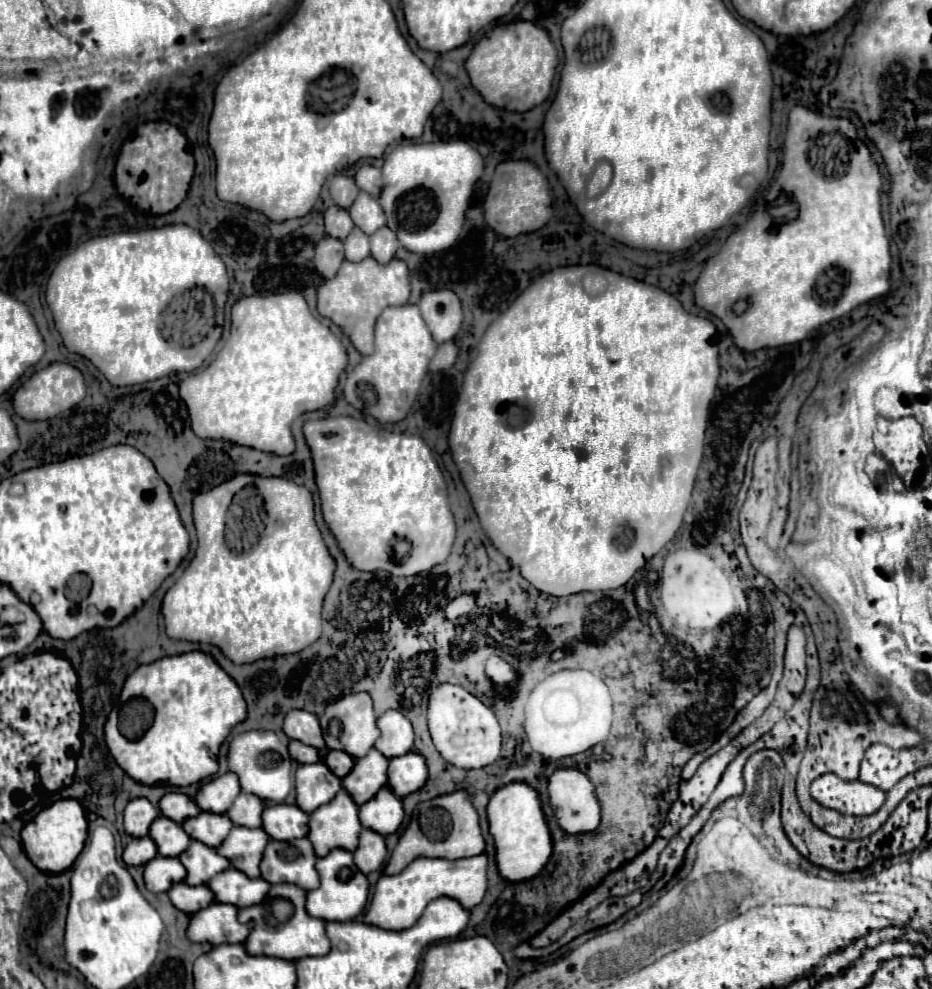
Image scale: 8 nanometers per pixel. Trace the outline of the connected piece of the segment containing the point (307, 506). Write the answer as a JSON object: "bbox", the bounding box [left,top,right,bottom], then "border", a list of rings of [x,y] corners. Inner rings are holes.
{"bbox":[161,475,335,663],"border":[[[237,475],[231,481],[225,481],[211,491],[197,495],[193,499],[193,519],[199,537],[197,555],[183,571],[179,581],[165,593],[161,609],[165,617],[165,629],[171,639],[217,645],[233,663],[253,663],[265,657],[299,653],[319,639],[323,597],[333,583],[335,563],[315,523],[313,497],[307,487],[281,477]],[[247,483],[253,483],[261,495],[269,495],[269,499],[273,499],[273,507],[277,507],[277,499],[281,499],[281,507],[289,507],[289,511],[285,511],[285,515],[281,515],[281,511],[265,515],[265,529],[259,533],[259,545],[253,545],[251,553],[237,555],[235,551],[231,551],[225,539],[227,509],[233,495]]]}

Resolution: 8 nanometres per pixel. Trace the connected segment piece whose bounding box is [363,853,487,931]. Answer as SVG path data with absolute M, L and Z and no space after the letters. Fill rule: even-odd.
M485 853L469 857L469 859L455 859L455 861L417 857L399 875L379 877L371 905L363 921L381 929L401 931L415 925L415 921L419 919L427 903L437 897L451 897L451 899L457 899L465 909L473 909L475 905L481 903L485 891L487 891L487 855Z

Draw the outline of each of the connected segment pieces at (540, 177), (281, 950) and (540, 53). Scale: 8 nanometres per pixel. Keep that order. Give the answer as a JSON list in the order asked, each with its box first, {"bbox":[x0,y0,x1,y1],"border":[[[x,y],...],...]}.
[{"bbox":[485,161,551,237],"border":[[[503,161],[495,169],[487,199],[485,221],[503,237],[517,237],[541,229],[551,219],[551,191],[545,175],[531,161]]]},{"bbox":[239,883,331,961],"border":[[[289,883],[271,885],[269,895],[263,903],[239,911],[241,923],[247,923],[251,919],[255,923],[255,929],[245,941],[249,955],[269,955],[269,957],[297,961],[303,957],[327,955],[331,949],[331,943],[325,935],[325,921],[313,919],[305,911],[305,891],[301,891],[301,887],[293,887]]]},{"bbox":[465,21,557,111],"border":[[[513,21],[487,31],[475,45],[465,67],[473,87],[487,103],[507,111],[529,111],[549,97],[557,63],[557,49],[543,27],[531,21]]]}]

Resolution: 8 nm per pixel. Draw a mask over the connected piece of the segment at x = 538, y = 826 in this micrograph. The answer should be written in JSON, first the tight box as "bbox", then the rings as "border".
{"bbox":[487,781,553,881],"border":[[[513,781],[501,787],[487,805],[489,831],[493,833],[497,847],[497,867],[499,873],[509,881],[523,881],[535,877],[542,871],[551,857],[553,843],[551,833],[541,809],[539,793],[523,781]]]}

